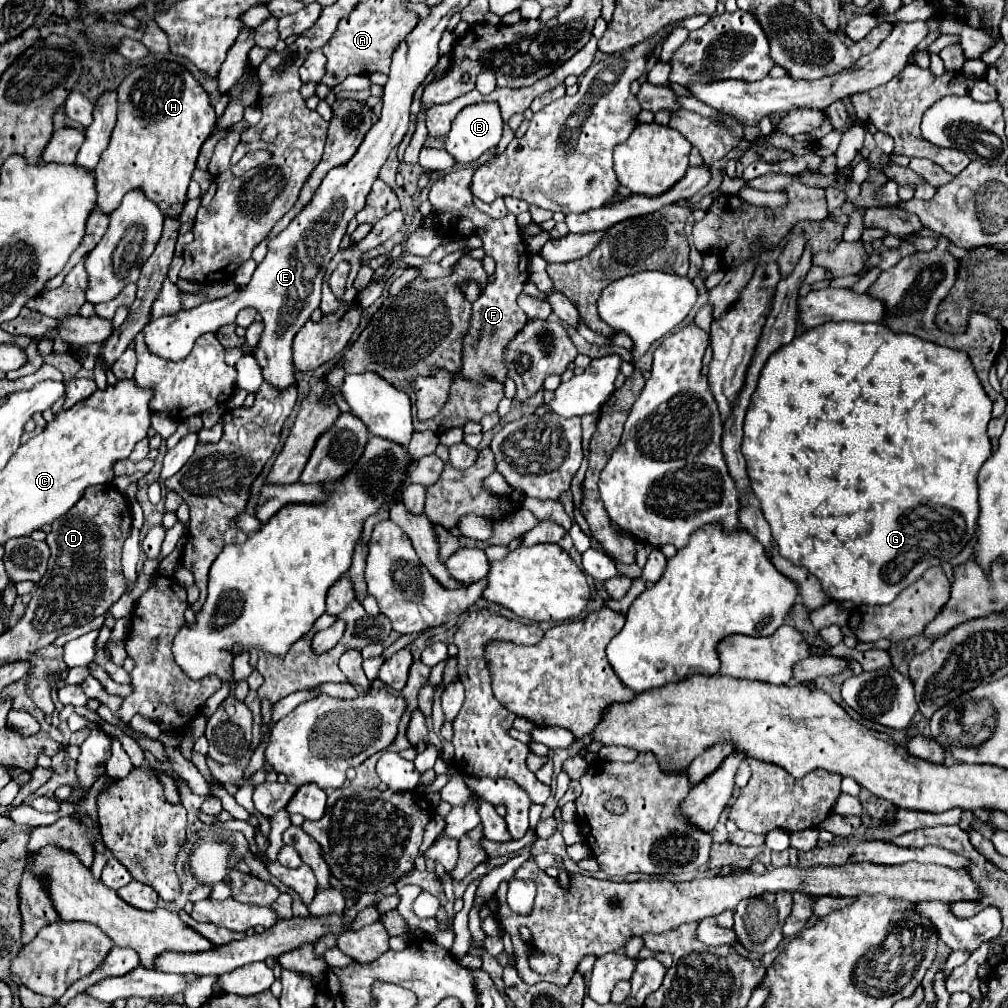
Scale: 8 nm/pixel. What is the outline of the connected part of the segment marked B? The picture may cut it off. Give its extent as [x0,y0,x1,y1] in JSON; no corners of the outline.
[443,103,503,163]

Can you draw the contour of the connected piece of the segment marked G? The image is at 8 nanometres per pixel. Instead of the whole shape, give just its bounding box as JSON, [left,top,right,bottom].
[743,321,991,605]

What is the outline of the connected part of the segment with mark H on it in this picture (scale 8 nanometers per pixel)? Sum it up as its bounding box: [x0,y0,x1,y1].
[93,61,215,217]

